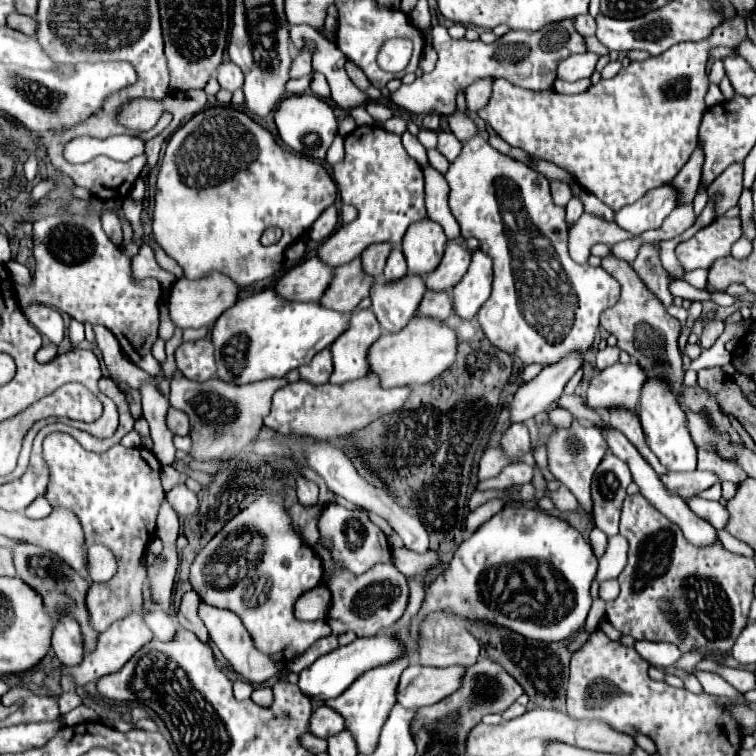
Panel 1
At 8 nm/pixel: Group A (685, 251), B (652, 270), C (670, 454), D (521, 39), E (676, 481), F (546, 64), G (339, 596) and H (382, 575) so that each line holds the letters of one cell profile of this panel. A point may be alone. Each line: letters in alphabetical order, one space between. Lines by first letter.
A
B
C
D F
E
G H

